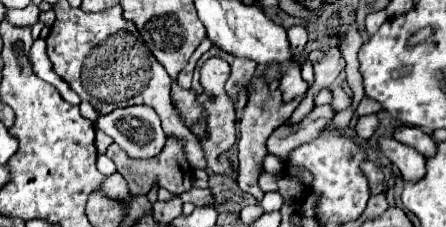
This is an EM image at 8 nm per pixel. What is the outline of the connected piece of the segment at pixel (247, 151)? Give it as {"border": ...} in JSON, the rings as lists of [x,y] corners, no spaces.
{"border":[[[258,64],[254,76],[248,82],[248,88],[246,88],[248,102],[244,106],[244,114],[242,114],[242,120],[240,120],[240,140],[238,140],[238,150],[240,150],[238,152],[238,160],[240,160],[240,164],[238,164],[238,186],[240,186],[242,192],[252,194],[258,202],[262,202],[262,196],[264,196],[264,192],[258,186],[258,178],[262,174],[260,168],[264,166],[264,158],[268,154],[264,142],[274,132],[274,128],[282,126],[292,116],[296,106],[304,100],[304,96],[302,96],[302,98],[294,98],[292,102],[284,102],[282,92],[278,92],[278,90],[270,92],[268,84],[264,80],[266,68],[268,68],[268,64]]]}

